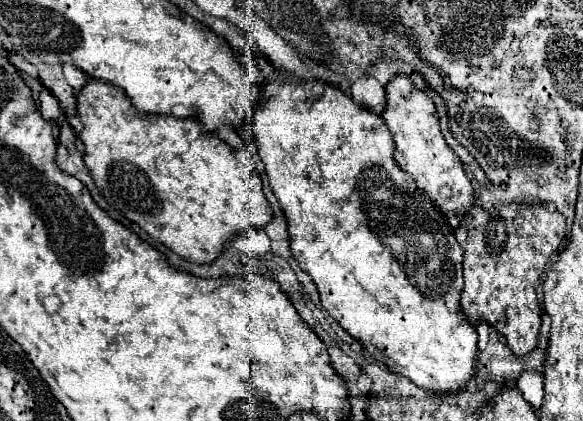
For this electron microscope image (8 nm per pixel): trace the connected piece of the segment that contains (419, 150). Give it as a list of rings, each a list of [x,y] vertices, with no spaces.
[[[395,76],[385,86],[385,92],[387,106],[383,112],[383,120],[395,140],[397,166],[417,182],[417,188],[435,202],[435,206],[445,214],[449,226],[457,230],[463,216],[467,216],[467,212],[475,204],[475,194],[469,178],[463,172],[461,160],[447,146],[439,130],[439,116],[435,112],[433,100],[425,92],[419,92],[407,76]]]

